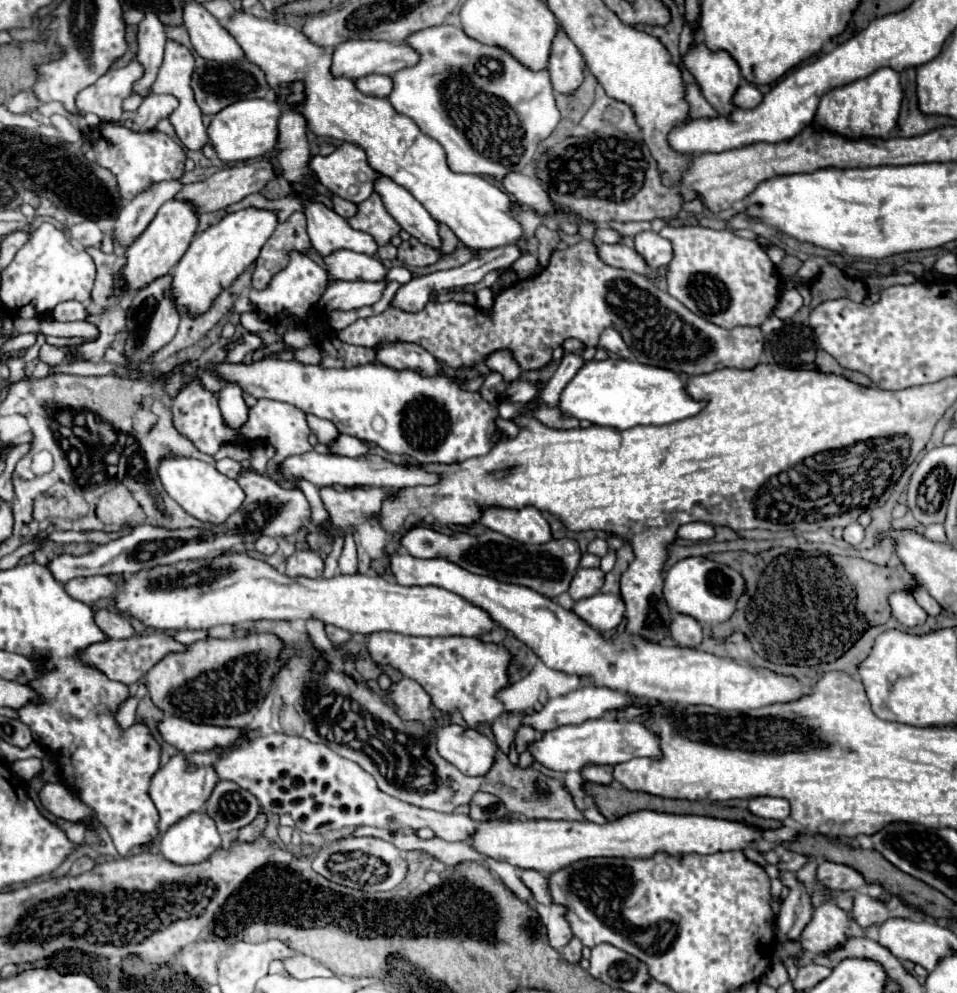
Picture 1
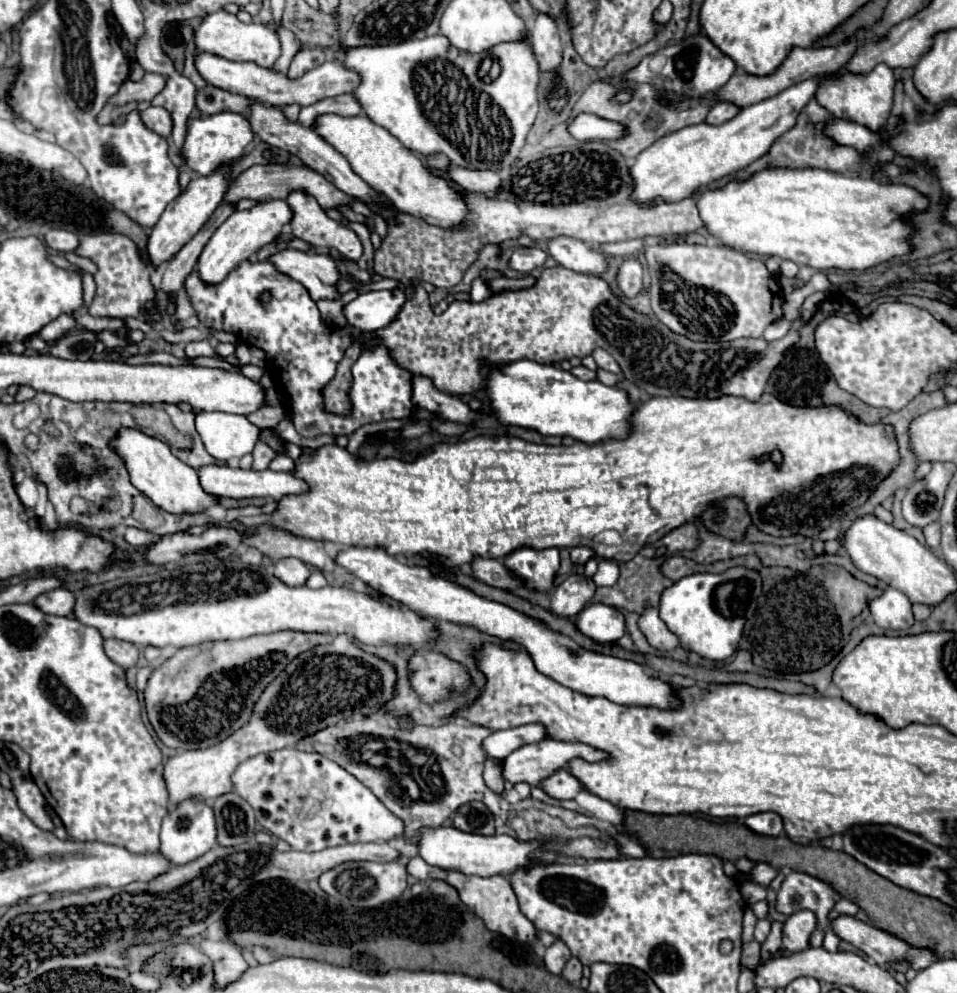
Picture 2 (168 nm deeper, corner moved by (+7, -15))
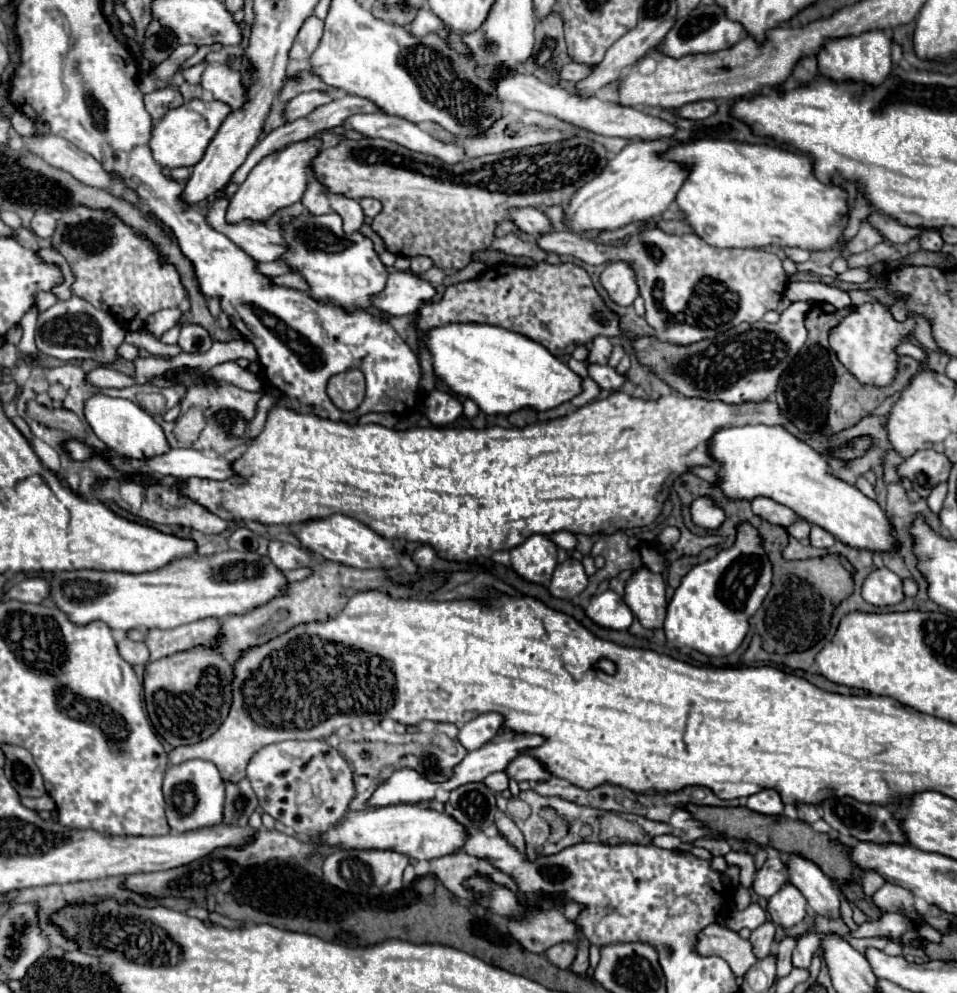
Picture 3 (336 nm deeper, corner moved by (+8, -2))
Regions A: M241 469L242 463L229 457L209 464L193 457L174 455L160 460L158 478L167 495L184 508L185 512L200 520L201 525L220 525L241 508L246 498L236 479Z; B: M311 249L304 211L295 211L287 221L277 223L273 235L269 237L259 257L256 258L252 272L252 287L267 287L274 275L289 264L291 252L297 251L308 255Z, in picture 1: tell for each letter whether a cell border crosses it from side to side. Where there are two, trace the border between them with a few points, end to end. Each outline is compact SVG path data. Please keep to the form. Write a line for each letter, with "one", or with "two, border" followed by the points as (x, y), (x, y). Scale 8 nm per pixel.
A: two, border (214, 463), (213, 465), (218, 471), (235, 479)
B: one

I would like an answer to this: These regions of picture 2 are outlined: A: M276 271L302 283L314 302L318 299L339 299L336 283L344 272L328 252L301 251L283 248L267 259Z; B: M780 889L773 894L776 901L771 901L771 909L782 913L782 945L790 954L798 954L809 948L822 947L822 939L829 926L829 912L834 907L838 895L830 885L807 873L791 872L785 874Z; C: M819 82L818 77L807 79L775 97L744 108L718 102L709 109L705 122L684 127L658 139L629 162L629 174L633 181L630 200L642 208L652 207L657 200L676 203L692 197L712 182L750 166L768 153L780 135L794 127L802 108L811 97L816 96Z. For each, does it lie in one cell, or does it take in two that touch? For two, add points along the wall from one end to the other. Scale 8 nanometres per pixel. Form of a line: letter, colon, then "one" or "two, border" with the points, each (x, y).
A: one
B: two, border (783, 917), (802, 908), (808, 908), (813, 913), (816, 927), (809, 935), (809, 947)
C: two, border (740, 108), (734, 116), (719, 124), (704, 122)

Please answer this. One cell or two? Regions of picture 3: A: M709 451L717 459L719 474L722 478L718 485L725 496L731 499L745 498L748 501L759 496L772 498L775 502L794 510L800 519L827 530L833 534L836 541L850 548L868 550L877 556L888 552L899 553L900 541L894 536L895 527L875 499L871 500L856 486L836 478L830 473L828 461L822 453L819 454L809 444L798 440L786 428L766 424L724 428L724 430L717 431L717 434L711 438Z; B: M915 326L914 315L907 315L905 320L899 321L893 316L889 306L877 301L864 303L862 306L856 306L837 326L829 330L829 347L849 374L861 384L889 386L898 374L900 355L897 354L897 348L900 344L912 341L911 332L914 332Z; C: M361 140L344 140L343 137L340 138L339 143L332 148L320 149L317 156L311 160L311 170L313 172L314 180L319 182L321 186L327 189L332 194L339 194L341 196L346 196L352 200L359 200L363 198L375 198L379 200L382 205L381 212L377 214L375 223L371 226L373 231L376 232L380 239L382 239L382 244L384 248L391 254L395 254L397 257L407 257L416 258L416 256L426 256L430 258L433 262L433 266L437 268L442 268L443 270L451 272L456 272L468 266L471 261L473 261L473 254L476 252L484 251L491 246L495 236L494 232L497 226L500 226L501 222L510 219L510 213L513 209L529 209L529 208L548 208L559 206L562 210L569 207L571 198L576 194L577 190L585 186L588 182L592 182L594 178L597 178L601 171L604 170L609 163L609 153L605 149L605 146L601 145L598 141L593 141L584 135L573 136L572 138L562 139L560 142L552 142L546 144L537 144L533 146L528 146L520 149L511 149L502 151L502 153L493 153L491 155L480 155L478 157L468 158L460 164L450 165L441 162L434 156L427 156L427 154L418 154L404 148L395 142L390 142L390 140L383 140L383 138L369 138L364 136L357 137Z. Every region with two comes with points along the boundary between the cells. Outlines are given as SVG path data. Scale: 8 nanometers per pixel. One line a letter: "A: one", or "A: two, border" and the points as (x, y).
A: one
B: one
C: one

